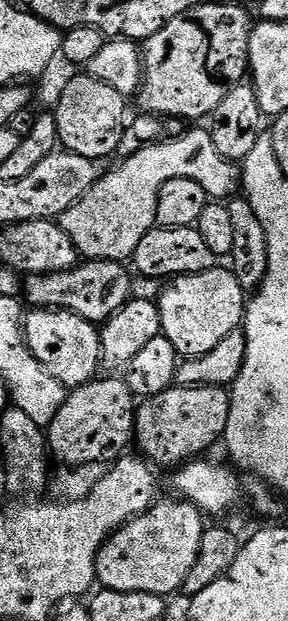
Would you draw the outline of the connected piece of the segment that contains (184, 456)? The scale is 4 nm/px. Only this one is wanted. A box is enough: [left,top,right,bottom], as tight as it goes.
[134,384,230,469]

